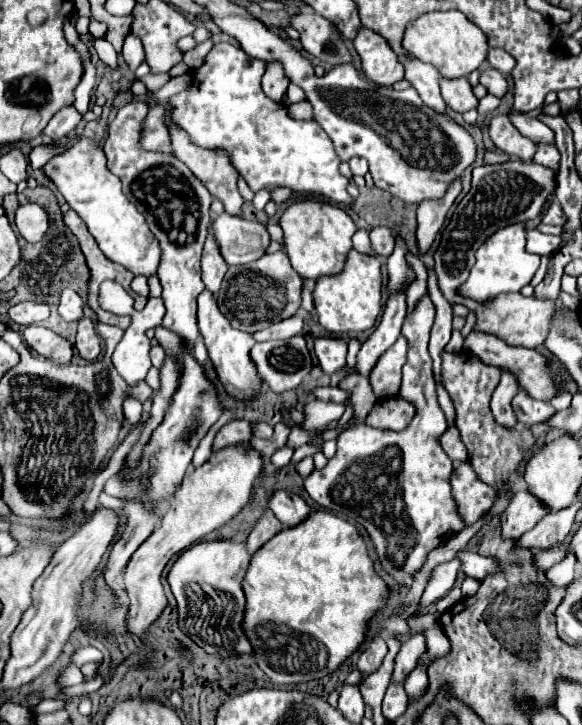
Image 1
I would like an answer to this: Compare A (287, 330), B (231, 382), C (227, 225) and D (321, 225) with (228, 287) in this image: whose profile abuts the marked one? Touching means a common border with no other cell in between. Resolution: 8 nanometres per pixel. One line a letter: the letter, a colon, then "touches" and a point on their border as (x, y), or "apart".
A: touches (275, 323)
B: touches (228, 319)
C: touches (247, 263)
D: touches (291, 264)

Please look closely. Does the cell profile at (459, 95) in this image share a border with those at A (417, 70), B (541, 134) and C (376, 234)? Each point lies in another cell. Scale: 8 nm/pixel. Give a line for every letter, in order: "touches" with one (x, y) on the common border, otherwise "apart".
A: touches (440, 92)
B: apart
C: apart

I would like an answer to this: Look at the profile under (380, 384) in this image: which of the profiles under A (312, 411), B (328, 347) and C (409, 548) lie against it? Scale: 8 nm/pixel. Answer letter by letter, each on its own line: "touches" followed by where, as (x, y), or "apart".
A: apart
B: apart
C: touches (405, 362)

